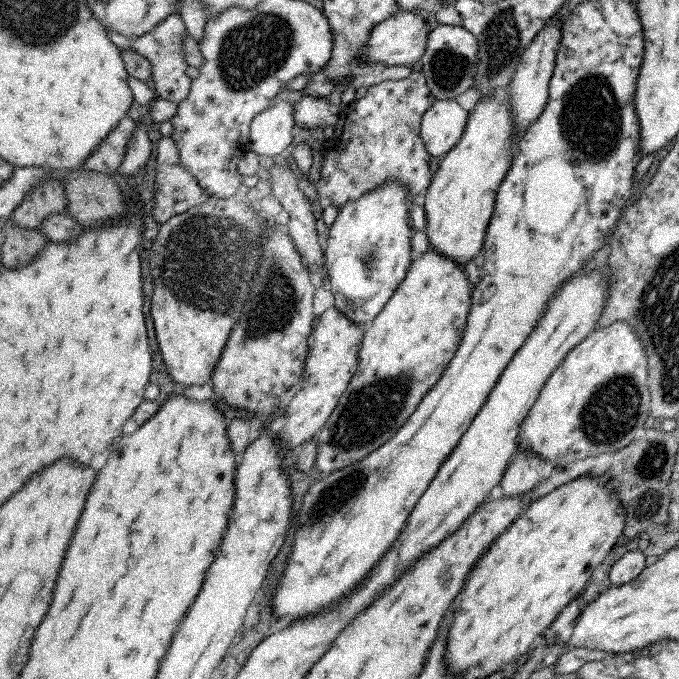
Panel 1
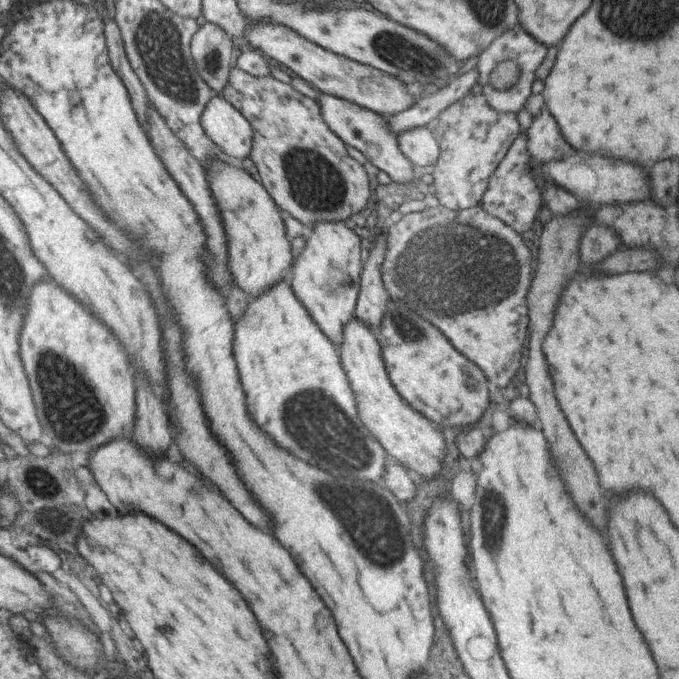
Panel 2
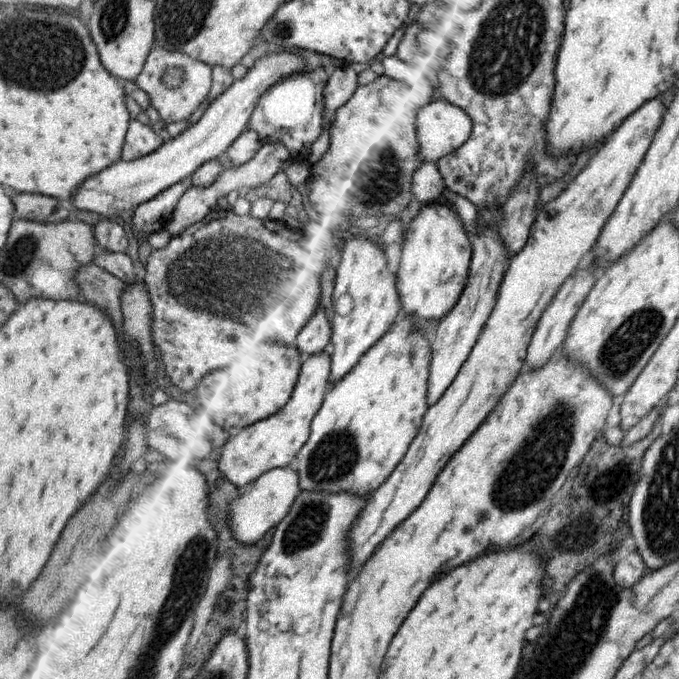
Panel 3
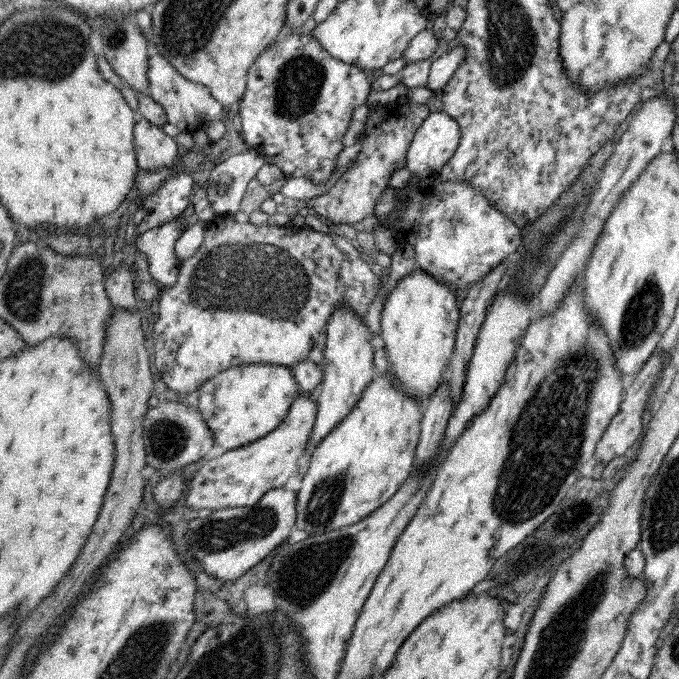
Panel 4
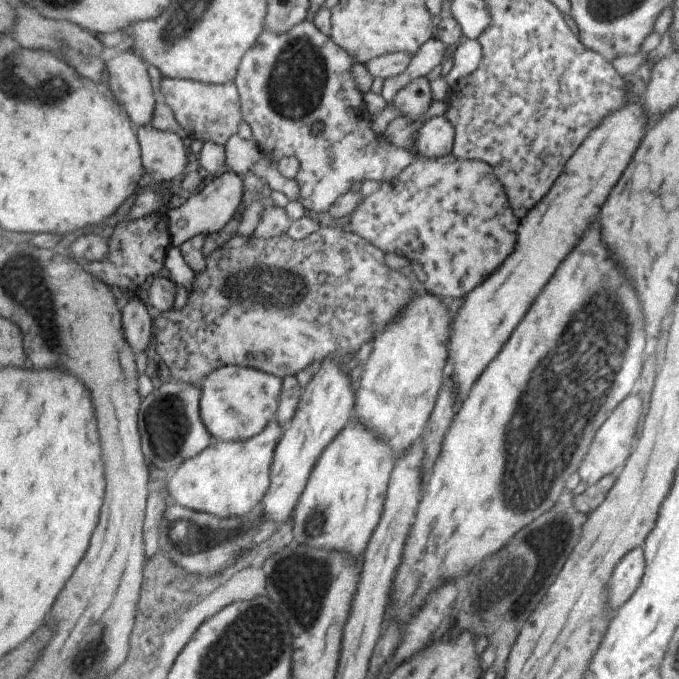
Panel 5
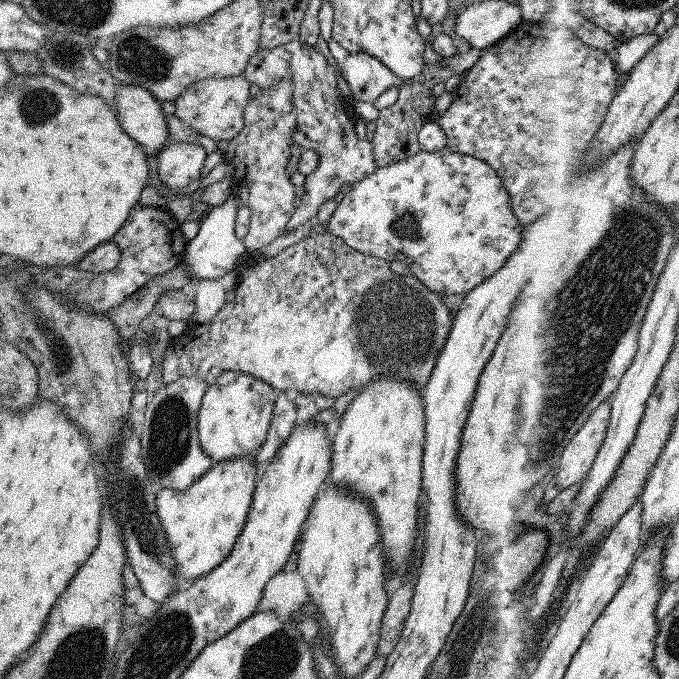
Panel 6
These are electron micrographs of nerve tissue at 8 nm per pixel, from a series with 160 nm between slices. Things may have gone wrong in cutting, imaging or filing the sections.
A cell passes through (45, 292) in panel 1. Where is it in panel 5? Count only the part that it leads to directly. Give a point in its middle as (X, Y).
(14, 509)

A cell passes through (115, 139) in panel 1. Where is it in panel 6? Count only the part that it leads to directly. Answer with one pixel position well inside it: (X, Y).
(182, 162)

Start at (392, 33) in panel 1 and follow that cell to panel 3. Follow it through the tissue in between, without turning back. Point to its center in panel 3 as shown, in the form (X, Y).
(128, 183)

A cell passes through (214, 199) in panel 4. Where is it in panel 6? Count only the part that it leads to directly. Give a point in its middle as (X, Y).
(217, 252)

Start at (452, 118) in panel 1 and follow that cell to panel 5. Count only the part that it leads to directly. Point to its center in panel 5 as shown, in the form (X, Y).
(436, 139)

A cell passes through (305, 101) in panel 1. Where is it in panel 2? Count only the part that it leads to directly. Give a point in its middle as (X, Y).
(360, 129)

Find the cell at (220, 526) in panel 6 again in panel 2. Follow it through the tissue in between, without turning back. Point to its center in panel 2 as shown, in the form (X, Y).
(409, 439)

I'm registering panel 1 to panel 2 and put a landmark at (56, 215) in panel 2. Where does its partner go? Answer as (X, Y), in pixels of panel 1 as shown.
(621, 214)

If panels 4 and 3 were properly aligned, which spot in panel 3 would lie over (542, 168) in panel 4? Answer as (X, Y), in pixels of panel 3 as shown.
(555, 163)

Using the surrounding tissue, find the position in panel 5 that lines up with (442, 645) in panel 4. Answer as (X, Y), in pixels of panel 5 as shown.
(447, 647)

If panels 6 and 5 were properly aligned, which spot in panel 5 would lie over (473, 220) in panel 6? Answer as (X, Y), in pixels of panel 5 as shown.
(477, 219)

